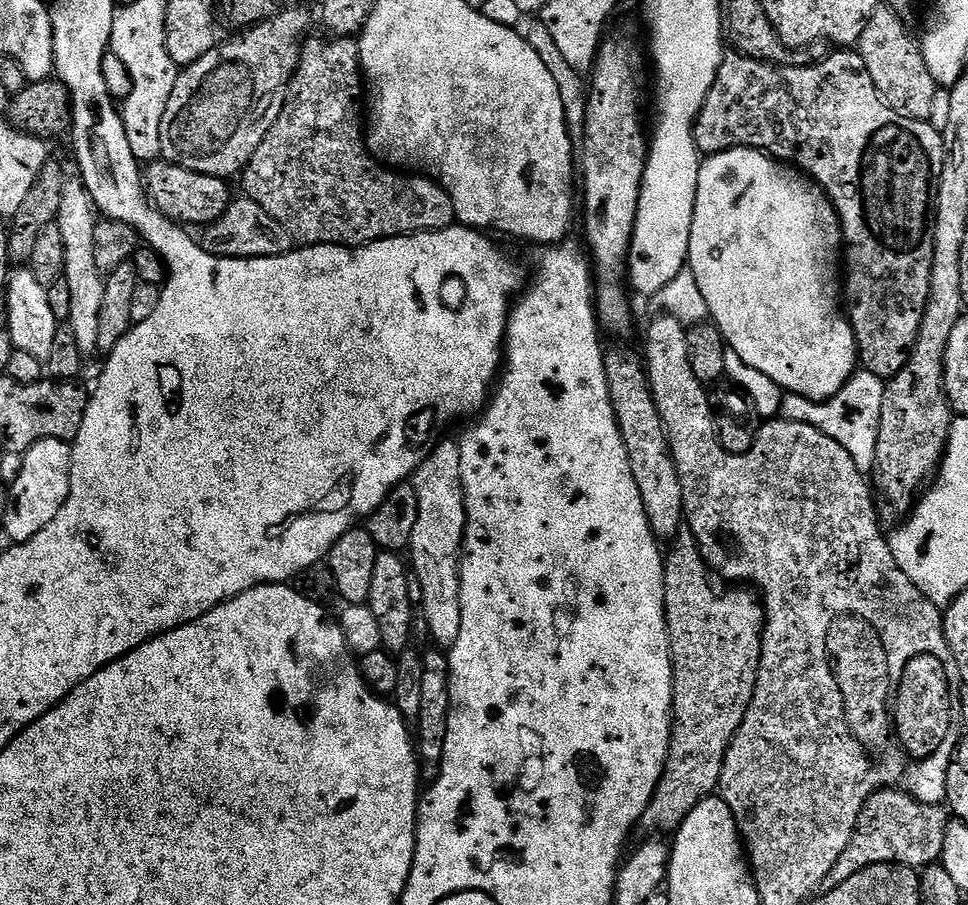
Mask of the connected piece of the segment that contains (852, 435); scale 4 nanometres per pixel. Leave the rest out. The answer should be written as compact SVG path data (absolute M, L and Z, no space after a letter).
M857 371L838 394L829 400L808 400L804 396L791 394L783 397L778 412L785 420L797 420L803 424L822 430L834 442L838 442L854 458L858 470L868 474L876 467L876 447L878 446L878 422L882 418L882 398L884 397L885 381L880 377Z

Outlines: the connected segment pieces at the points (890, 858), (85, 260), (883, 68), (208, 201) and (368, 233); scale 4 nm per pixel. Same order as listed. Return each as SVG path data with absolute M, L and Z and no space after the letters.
M885 786L864 803L842 858L834 862L828 874L828 888L836 888L846 882L846 878L872 864L905 864L908 868L923 870L939 861L950 823L949 809L938 804L923 804L904 792L899 792L896 786Z
M72 174L64 181L62 206L58 206L56 223L60 227L64 242L64 274L71 291L70 314L67 323L71 325L74 338L81 353L95 353L98 349L98 318L105 299L105 273L98 270L98 258L94 258L94 230L98 213L96 203L90 198L83 180Z
M881 6L862 30L858 51L870 78L874 78L874 86L894 111L911 120L929 121L938 85L926 66L921 45L915 44L899 23L903 24L891 8Z
M152 162L146 168L146 187L152 203L174 222L184 226L207 226L222 218L234 199L234 193L228 189L228 184L229 181L223 176L198 174L167 162Z
M332 38L329 44L312 44L308 42L303 45L300 54L300 66L297 68L292 84L288 88L288 101L284 104L282 114L274 126L266 134L262 146L252 156L252 161L242 173L244 188L247 199L258 202L262 210L266 210L278 222L288 227L297 241L305 245L313 244L343 244L345 246L363 246L374 240L385 240L391 236L410 236L413 232L437 232L443 228L451 228L457 223L456 207L450 198L448 191L441 184L423 174L405 174L400 170L393 170L385 166L377 157L368 151L366 139L366 108L362 101L366 96L366 84L362 79L360 66L360 45L352 38Z

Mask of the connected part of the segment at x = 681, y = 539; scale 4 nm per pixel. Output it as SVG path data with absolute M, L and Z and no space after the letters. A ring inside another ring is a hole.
M682 530L671 541L672 544L667 545L666 555L664 556L664 613L666 614L666 626L668 627L668 641L670 642L670 654L672 655L672 741L670 742L670 750L668 751L668 760L664 763L664 773L658 782L656 792L652 796L652 801L646 806L642 817L643 827L657 828L657 833L672 834L679 828L682 821L688 817L688 812L694 810L694 806L698 806L698 802L706 796L711 796L720 787L720 775L724 769L724 759L728 753L730 742L734 738L734 734L738 730L738 726L742 726L746 710L750 706L750 702L754 698L754 690L756 689L756 675L760 669L760 655L764 649L764 605L761 597L755 591L749 590L744 586L732 586L729 592L719 592L712 585L714 581L713 573L710 571L706 561L702 558L700 547L696 541L696 535L690 530Z

